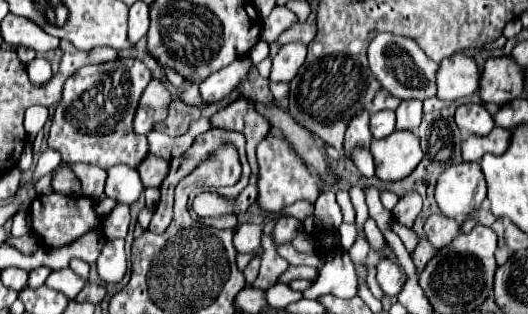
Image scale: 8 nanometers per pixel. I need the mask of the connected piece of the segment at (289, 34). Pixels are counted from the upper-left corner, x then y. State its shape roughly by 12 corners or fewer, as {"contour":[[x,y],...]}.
{"contour":[[297,23],[276,40],[308,45],[317,34],[315,23]]}

